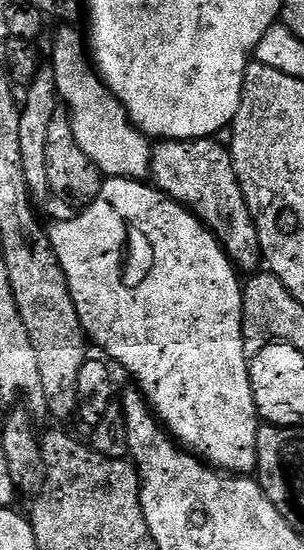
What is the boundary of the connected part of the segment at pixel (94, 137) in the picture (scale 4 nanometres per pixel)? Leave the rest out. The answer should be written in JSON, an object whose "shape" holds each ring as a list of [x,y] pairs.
{"shape":[[[71,25],[60,27],[63,28],[55,35],[49,64],[55,70],[58,98],[71,116],[73,137],[77,137],[77,145],[81,145],[81,153],[85,153],[107,179],[146,180],[151,173],[152,140],[131,122],[121,101],[100,79],[89,58],[84,32],[82,35],[74,31]]]}

